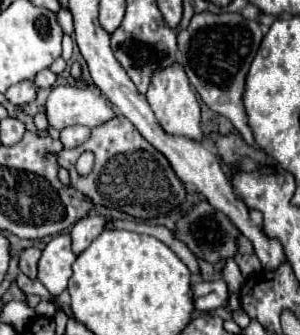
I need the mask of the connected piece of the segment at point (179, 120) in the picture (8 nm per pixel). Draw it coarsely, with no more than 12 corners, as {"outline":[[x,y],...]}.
{"outline":[[180,63],[154,71],[146,99],[166,133],[202,141],[200,103]]}

